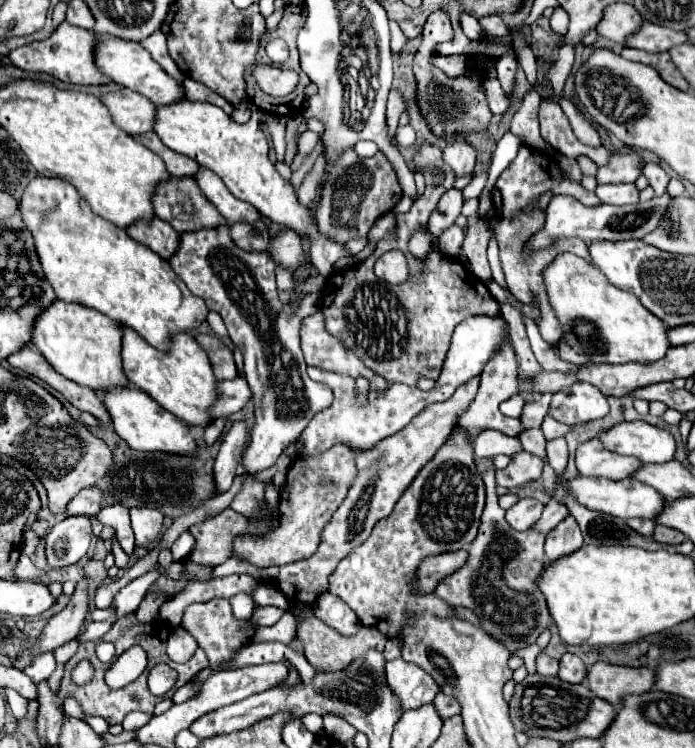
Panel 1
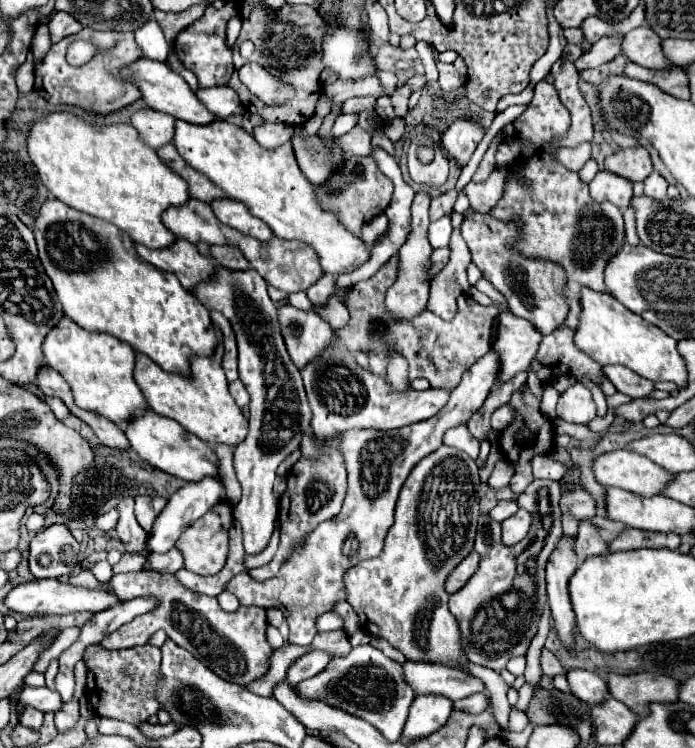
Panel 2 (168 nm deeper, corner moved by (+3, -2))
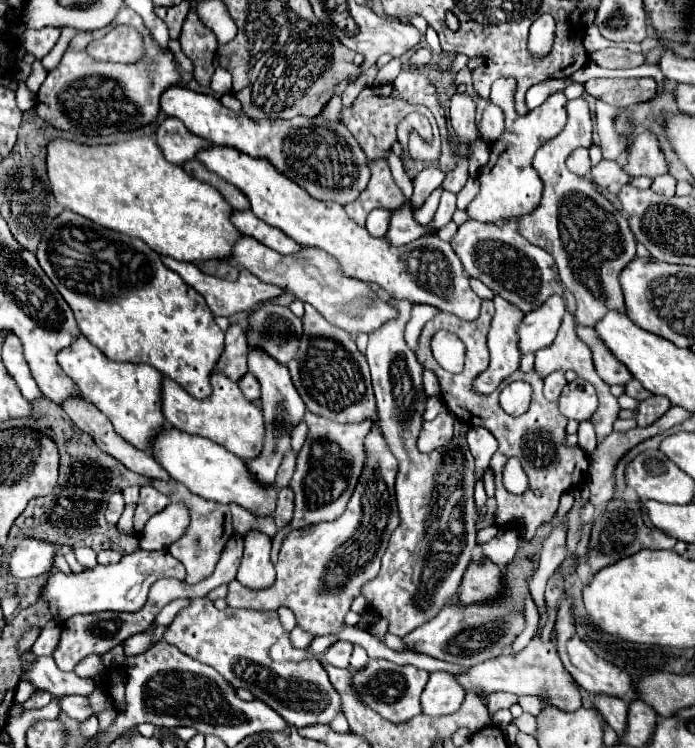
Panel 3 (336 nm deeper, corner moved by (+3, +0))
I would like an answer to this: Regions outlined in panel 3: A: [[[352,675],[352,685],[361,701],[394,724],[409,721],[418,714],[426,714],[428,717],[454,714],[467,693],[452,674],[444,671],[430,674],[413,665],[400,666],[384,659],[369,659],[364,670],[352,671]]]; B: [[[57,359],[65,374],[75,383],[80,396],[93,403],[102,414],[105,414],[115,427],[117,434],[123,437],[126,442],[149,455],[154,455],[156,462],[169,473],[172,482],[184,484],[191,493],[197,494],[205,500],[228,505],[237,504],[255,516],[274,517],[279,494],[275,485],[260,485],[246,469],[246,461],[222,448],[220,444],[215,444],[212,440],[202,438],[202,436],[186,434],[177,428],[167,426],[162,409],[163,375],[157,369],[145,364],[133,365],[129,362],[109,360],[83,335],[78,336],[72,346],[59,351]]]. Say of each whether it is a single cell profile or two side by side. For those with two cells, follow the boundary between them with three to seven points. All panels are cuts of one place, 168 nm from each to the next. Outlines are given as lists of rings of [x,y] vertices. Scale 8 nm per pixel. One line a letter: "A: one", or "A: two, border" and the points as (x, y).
A: two, border (430, 674), (419, 697), (422, 713)
B: two, border (166, 425), (152, 442), (154, 454)

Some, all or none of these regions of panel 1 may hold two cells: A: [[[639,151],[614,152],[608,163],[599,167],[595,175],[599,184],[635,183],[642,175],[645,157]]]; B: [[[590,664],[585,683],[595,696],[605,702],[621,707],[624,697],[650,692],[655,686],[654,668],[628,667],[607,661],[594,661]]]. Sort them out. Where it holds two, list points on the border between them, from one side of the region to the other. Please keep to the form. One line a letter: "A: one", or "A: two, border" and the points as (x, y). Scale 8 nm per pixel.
A: one
B: one

